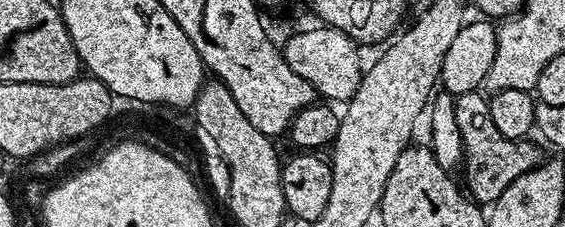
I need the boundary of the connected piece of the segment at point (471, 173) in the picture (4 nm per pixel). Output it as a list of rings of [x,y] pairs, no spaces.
[[[481,91],[469,92],[457,97],[454,109],[456,126],[460,126],[462,135],[462,154],[467,184],[465,187],[479,205],[493,205],[494,201],[500,198],[500,194],[504,194],[504,190],[508,190],[508,186],[512,186],[512,182],[520,178],[520,174],[528,174],[543,163],[544,155],[542,156],[541,150],[533,144],[533,139],[504,138],[504,134],[496,130],[496,125],[492,123],[489,99]]]

